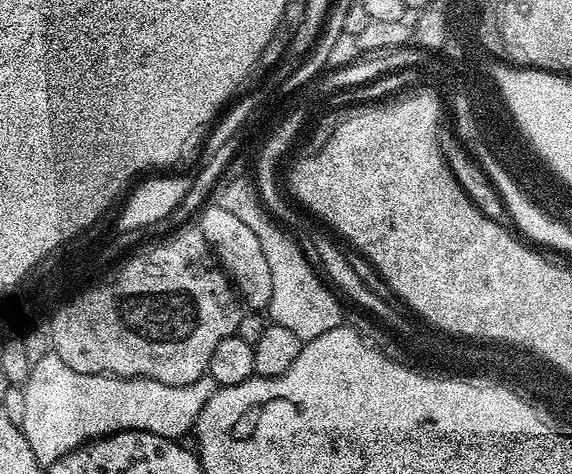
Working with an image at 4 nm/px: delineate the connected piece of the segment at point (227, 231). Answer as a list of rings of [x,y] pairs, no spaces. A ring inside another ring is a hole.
[[[215,202],[201,209],[198,225],[221,269],[228,274],[235,289],[241,294],[243,303],[254,312],[267,309],[273,296],[273,277],[258,236],[242,220],[239,220],[238,216]]]

